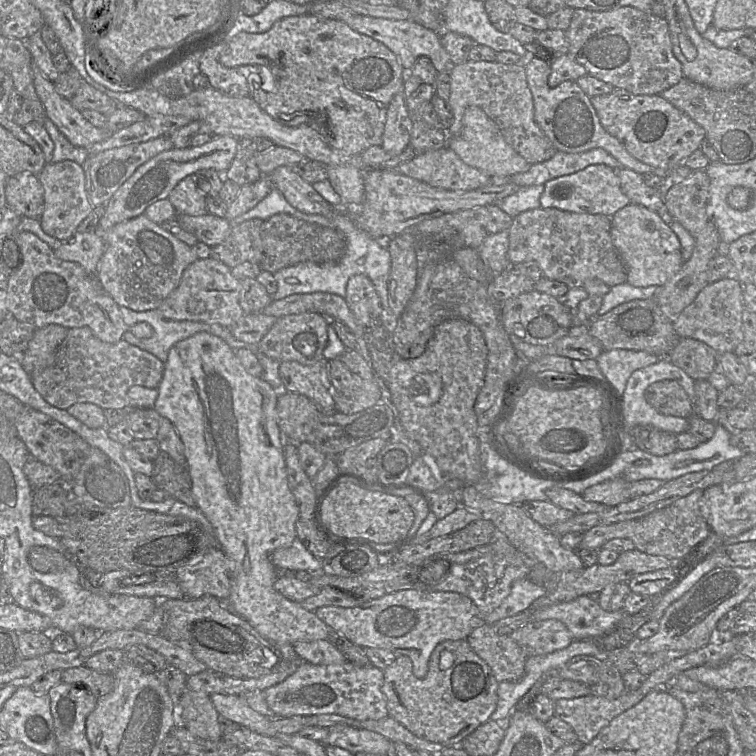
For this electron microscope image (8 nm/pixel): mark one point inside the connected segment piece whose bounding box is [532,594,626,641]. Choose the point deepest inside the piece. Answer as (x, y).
(585, 619)

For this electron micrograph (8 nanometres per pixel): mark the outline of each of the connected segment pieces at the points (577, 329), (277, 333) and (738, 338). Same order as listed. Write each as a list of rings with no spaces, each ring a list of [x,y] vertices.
[[[588,323],[573,325],[565,336],[553,343],[553,347],[556,355],[568,357],[572,360],[597,359],[604,351],[601,342],[590,334]]]
[[[314,312],[287,315],[277,319],[258,344],[258,350],[279,362],[296,361],[313,365],[324,358],[323,351],[328,341],[329,319]]]
[[[729,276],[713,283],[708,283],[689,304],[673,320],[673,326],[680,338],[694,338],[713,348],[718,354],[740,351],[743,342],[742,314],[743,285],[734,277]]]

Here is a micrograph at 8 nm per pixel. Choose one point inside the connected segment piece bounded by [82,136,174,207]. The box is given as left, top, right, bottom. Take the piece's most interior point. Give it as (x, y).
(105, 172)

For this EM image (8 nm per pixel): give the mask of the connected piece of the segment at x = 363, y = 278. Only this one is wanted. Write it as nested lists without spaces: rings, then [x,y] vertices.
[[[356,274],[349,278],[345,300],[356,320],[364,328],[379,320],[380,298],[372,281],[366,275]]]

